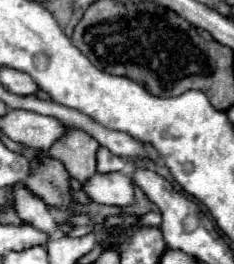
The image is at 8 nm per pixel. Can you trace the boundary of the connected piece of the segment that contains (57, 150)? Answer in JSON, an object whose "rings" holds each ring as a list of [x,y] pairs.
{"rings":[[[68,128],[48,152],[66,166],[72,178],[86,182],[96,172],[96,150],[98,142],[94,142],[90,134],[78,128]]]}

